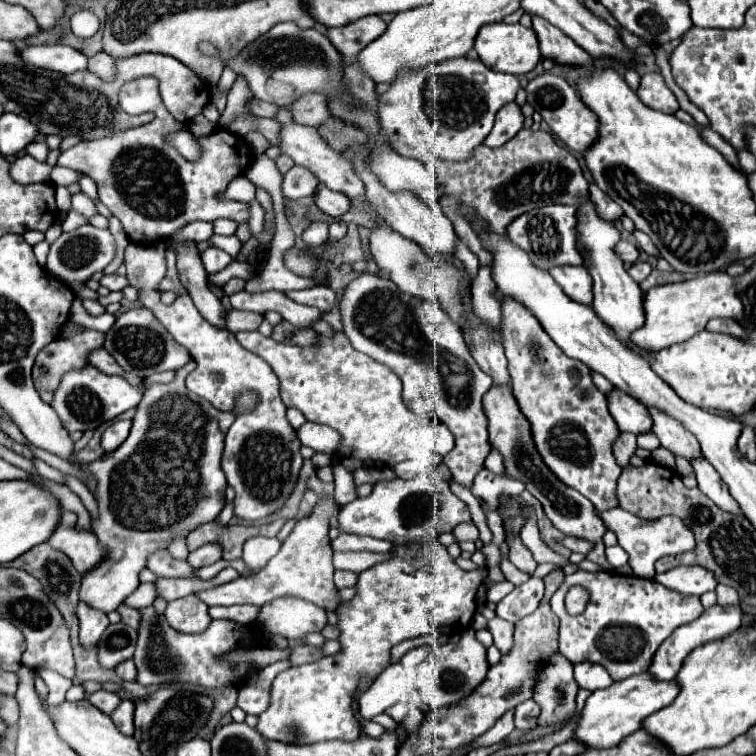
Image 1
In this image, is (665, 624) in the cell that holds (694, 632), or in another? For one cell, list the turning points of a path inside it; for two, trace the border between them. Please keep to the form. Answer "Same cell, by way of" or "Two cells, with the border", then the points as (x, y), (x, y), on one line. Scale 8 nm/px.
Two cells, with the border (647, 671), (652, 665), (656, 652), (674, 633), (674, 630), (684, 624), (694, 622), (696, 618), (702, 615), (705, 609)

